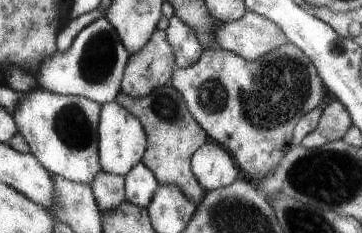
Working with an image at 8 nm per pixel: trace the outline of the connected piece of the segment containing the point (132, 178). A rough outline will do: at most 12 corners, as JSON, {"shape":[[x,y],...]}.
{"shape":[[142,161],[124,178],[126,200],[149,207],[161,186]]}

